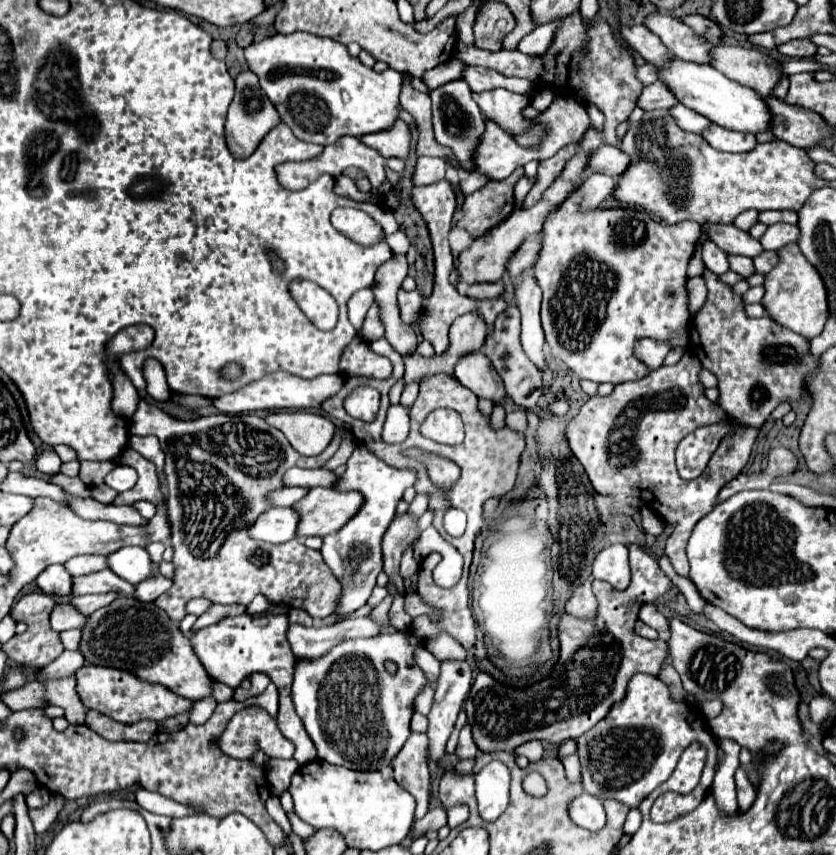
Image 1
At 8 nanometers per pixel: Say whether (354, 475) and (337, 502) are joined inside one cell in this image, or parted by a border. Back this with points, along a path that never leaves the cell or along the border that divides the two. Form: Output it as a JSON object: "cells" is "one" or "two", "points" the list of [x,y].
{"cells":"two","points":[[339,530],[354,515],[357,515],[358,509],[360,509],[363,503],[363,497],[357,491],[339,492],[332,488]]}

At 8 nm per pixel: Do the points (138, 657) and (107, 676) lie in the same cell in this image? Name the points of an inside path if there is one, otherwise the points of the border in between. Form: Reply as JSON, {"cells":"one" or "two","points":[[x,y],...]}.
{"cells":"two","points":[[85,666],[99,665],[123,669],[129,672],[129,674],[136,674],[137,678],[144,679],[144,681],[161,683],[178,695]]}

